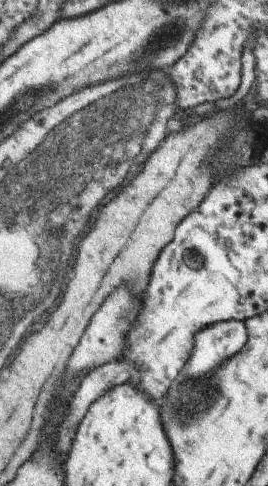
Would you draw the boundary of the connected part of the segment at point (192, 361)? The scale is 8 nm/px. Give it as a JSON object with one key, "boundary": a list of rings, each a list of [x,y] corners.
{"boundary":[[[237,320],[220,321],[215,325],[209,325],[205,329],[197,331],[193,335],[191,355],[189,355],[186,365],[179,375],[179,383],[182,383],[183,378],[198,379],[199,377],[205,377],[205,375],[213,375],[214,370],[220,367],[225,359],[229,359],[229,357],[241,351],[243,345],[245,345],[246,337],[244,323]]]}

